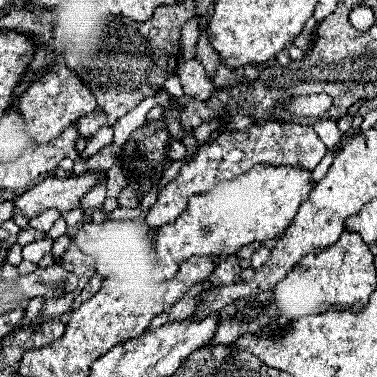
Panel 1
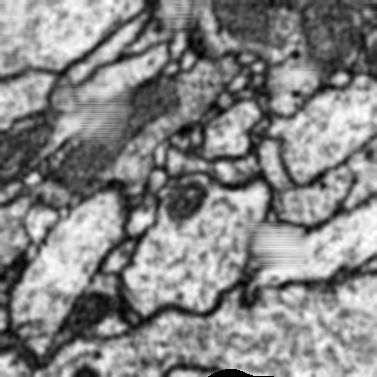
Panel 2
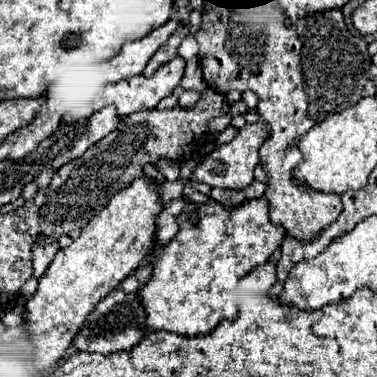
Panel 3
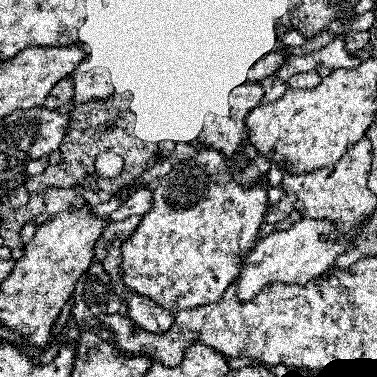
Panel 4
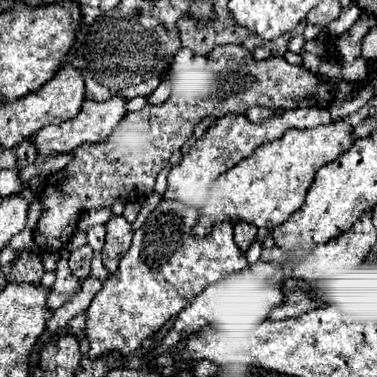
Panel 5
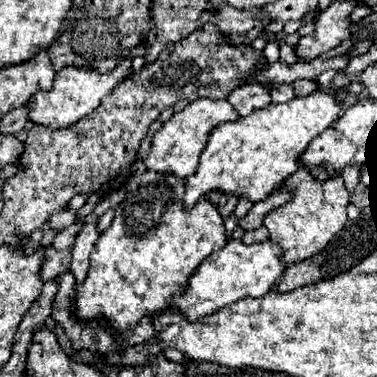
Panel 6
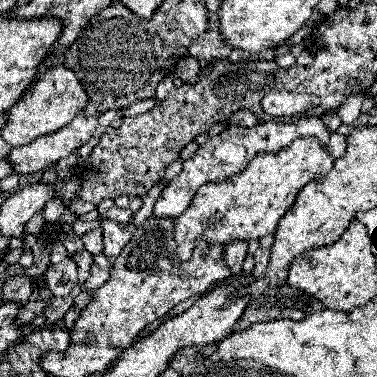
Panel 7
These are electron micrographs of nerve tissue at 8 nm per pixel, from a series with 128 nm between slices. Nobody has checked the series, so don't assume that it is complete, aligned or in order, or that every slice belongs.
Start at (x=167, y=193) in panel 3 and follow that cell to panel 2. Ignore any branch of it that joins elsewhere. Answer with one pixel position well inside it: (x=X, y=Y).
(x=158, y=179)

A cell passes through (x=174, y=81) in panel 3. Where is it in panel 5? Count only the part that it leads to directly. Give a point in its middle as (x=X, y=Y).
(x=97, y=120)

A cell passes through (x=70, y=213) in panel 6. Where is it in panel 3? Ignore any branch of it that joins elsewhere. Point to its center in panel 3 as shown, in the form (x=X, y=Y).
(x=45, y=251)

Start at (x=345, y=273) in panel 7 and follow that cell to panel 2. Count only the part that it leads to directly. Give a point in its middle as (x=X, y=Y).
(x=309, y=206)

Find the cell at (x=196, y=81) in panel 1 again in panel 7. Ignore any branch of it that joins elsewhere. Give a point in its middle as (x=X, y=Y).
(x=187, y=70)

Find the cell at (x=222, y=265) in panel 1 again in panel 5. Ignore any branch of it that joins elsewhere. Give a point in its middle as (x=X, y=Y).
(x=244, y=234)

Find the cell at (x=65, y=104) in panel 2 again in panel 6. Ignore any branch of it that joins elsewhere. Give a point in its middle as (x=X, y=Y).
(x=13, y=122)

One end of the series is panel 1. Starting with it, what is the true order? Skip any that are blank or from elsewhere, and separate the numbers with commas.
1, 7, 5, 6, 4, 2, 3

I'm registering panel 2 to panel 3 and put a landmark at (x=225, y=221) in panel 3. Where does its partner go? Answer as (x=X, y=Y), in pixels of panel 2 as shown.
(x=225, y=192)

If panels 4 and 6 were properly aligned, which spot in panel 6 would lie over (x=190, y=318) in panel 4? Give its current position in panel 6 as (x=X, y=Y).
(x=159, y=326)

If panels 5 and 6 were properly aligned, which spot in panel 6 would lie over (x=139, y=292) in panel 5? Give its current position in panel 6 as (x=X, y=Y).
(x=113, y=279)

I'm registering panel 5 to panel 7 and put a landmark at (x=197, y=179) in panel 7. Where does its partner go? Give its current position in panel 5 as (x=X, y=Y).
(x=201, y=177)

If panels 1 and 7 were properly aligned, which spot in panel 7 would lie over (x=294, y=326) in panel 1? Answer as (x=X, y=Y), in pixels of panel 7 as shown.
(x=294, y=326)

